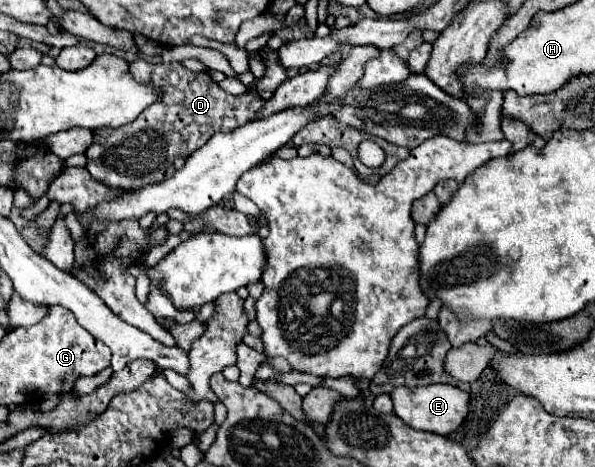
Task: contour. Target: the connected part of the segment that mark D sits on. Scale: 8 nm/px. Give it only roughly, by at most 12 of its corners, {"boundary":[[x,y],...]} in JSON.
{"boundary":[[179,62],[129,64],[161,102],[93,142],[87,170],[139,190],[263,108]]}

